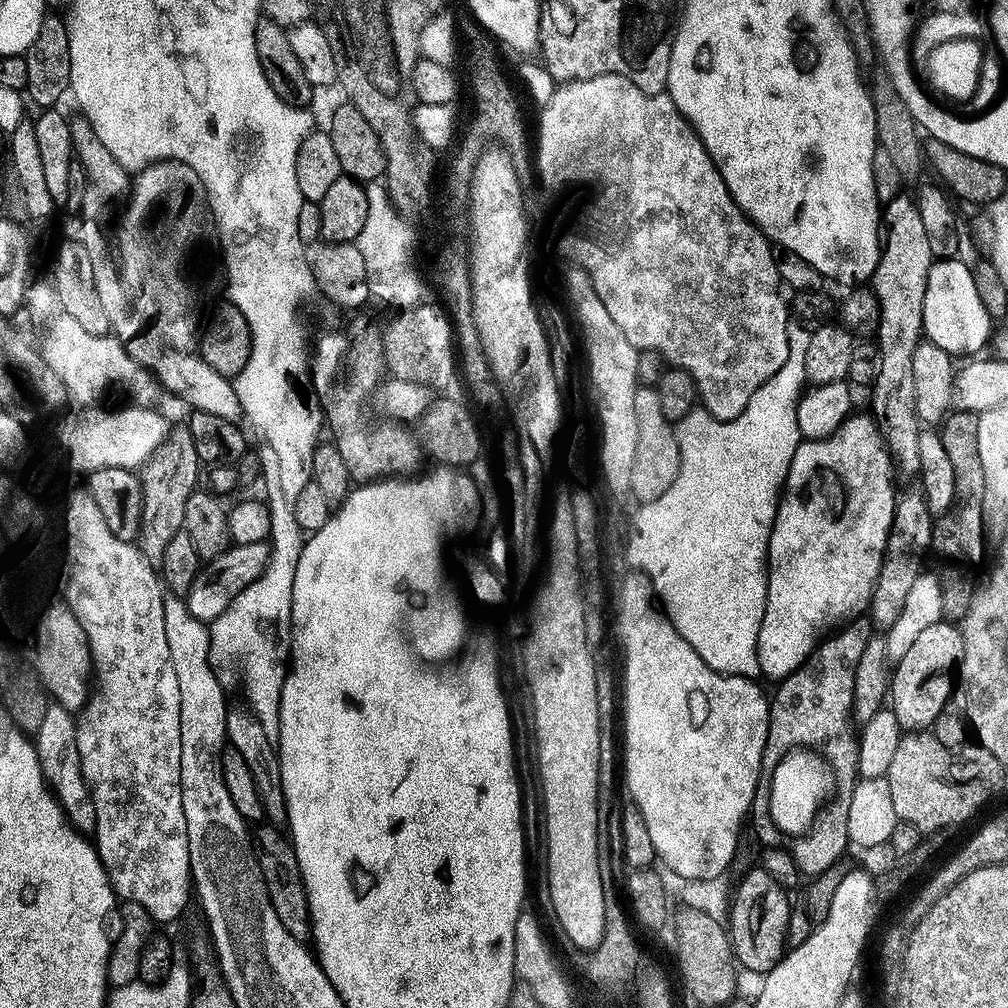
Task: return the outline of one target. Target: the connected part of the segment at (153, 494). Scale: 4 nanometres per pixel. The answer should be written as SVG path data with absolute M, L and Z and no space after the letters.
M186 426L173 427L163 445L138 469L138 496L140 492L140 540L138 547L141 555L149 564L159 565L164 557L164 548L174 538L174 534L181 531L184 523L184 507L193 492L197 491L196 475L202 472L202 465L198 454L194 450L194 442L190 438L190 430Z

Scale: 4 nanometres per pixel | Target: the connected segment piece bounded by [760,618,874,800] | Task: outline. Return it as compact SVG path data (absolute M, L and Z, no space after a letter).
M868 618L833 631L816 645L816 649L798 670L794 670L794 674L775 685L776 693L771 693L770 696L761 777L770 778L775 767L792 751L807 749L819 754L826 761L831 773L831 783L834 785L834 796L840 800L848 800L852 795L858 783L856 767L860 745L852 719L854 670L858 670L858 658L862 658L862 650L866 650L866 642L873 635L874 625Z

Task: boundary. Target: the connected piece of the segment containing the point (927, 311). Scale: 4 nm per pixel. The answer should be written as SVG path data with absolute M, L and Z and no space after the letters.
M940 258L933 263L924 302L923 335L928 342L948 352L952 358L968 358L983 353L980 351L986 348L994 332L994 318L986 306L982 306L982 298L978 298L978 290L974 287L974 278L970 278L970 270L966 270L960 259Z

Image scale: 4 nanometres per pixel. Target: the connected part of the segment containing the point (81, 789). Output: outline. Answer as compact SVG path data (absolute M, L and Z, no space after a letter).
M49 703L46 719L34 733L34 743L40 769L44 781L51 788L53 796L64 811L64 818L81 834L92 834L96 831L96 815L92 792L88 789L88 779L82 774L82 766L78 758L78 738L76 737L76 721L73 713L65 705Z

